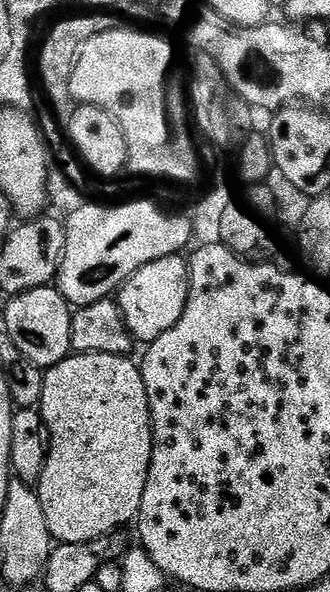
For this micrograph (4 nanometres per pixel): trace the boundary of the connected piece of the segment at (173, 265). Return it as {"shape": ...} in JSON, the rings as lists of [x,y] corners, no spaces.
{"shape":[[[180,254],[162,256],[146,268],[138,268],[134,276],[122,283],[118,291],[120,311],[126,320],[126,328],[137,343],[147,344],[158,340],[162,332],[170,332],[182,316],[188,299],[188,263]]]}

